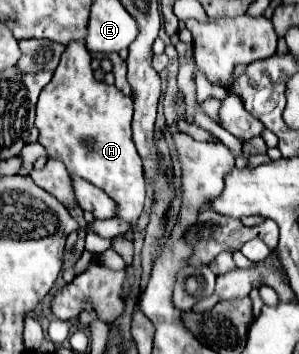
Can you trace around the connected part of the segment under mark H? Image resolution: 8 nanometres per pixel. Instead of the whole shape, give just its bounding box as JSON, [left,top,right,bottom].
[37,40,145,228]

